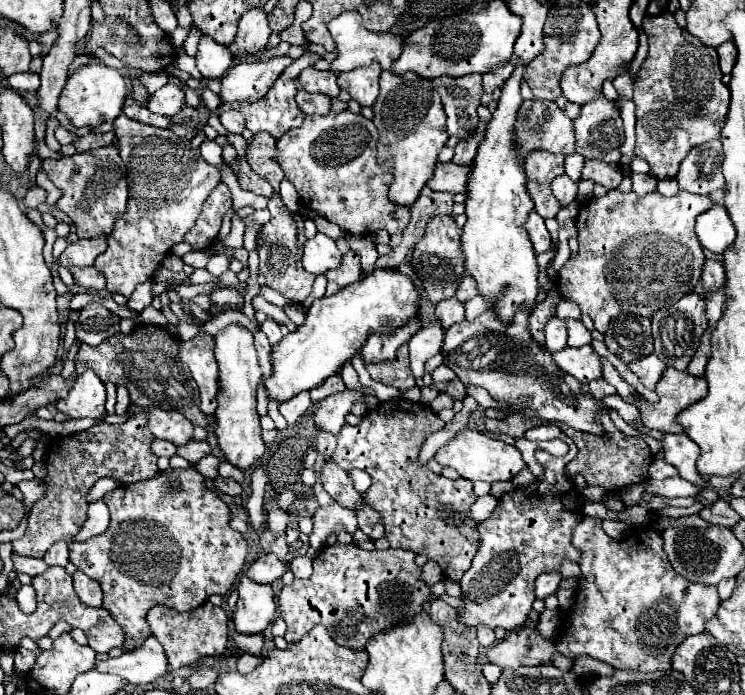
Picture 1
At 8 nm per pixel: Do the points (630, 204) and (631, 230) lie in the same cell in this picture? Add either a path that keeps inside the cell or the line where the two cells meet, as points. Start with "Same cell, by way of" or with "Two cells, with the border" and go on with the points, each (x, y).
Same cell, by way of (627, 217)

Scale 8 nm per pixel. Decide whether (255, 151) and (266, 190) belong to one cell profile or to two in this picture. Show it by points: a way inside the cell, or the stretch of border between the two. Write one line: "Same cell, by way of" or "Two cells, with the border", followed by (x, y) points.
Two cells, with the border (245, 156), (251, 170), (254, 170), (260, 177), (266, 179), (275, 189), (275, 192)

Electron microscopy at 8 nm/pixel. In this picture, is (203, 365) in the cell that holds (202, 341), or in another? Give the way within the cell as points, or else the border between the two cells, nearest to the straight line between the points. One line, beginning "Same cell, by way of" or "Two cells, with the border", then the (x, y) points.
Same cell, by way of (204, 353)

